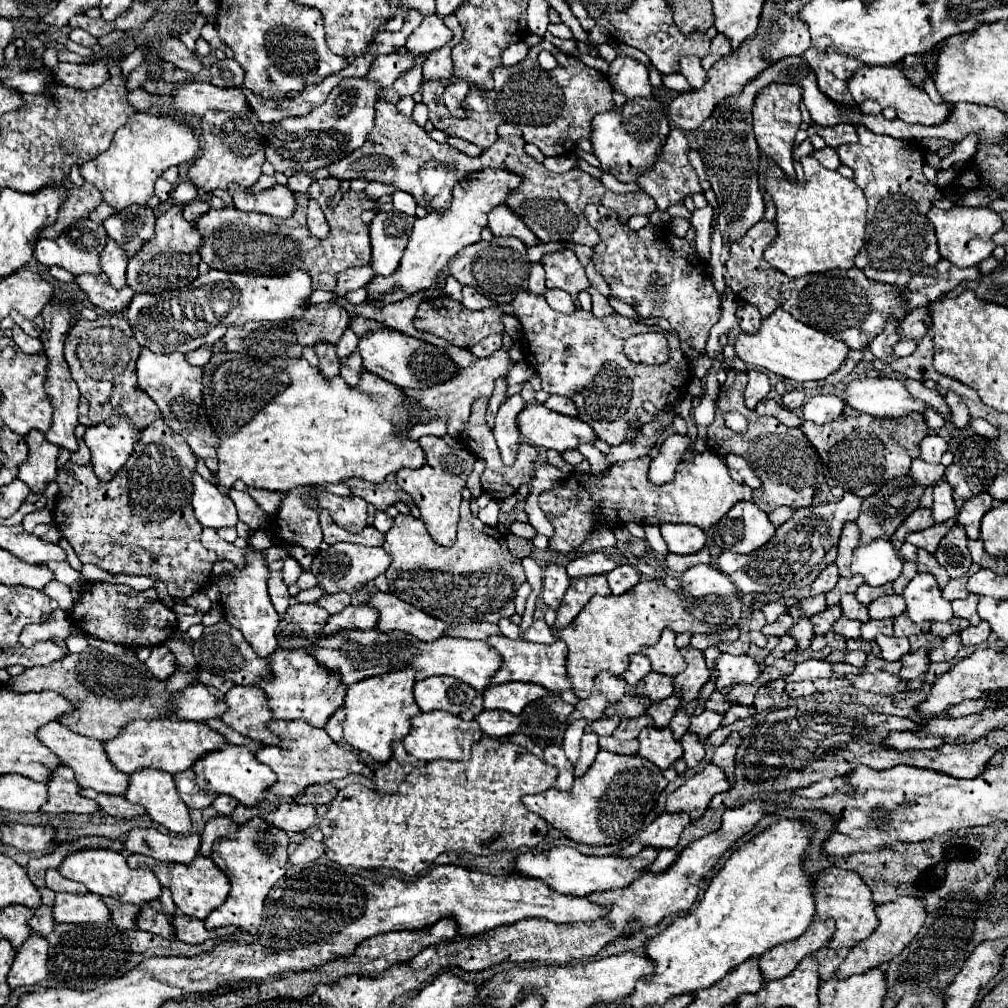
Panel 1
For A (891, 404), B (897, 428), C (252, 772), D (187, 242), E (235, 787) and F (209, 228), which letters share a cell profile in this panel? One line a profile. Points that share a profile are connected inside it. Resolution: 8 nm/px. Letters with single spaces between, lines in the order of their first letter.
A
B
C E
D
F

